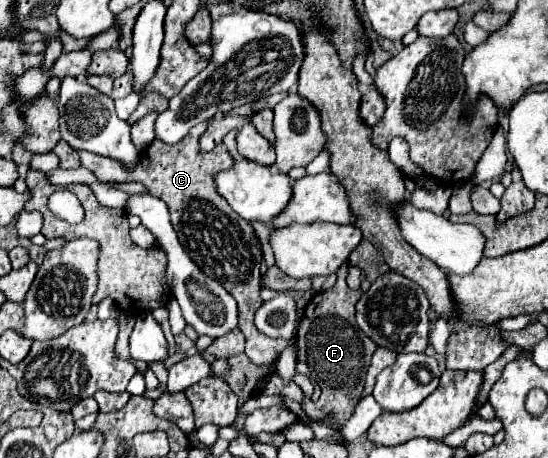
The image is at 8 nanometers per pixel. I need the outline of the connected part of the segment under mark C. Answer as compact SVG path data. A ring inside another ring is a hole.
M206 122L192 128L178 144L168 146L160 140L154 140L146 152L140 158L140 168L134 168L132 172L124 172L116 160L90 154L80 150L80 164L88 168L100 182L138 182L144 184L148 194L164 200L168 204L174 232L178 234L180 244L184 246L186 254L194 260L194 264L210 278L218 280L228 294L238 302L238 328L246 336L246 356L254 364L262 364L268 368L274 368L276 358L286 348L284 340L268 338L262 332L256 330L252 324L252 316L256 314L256 308L260 308L260 262L262 252L252 242L252 226L240 218L226 200L216 192L214 174L230 168L234 164L232 156L228 154L226 146L220 144L210 152L200 152L198 138L206 130Z

